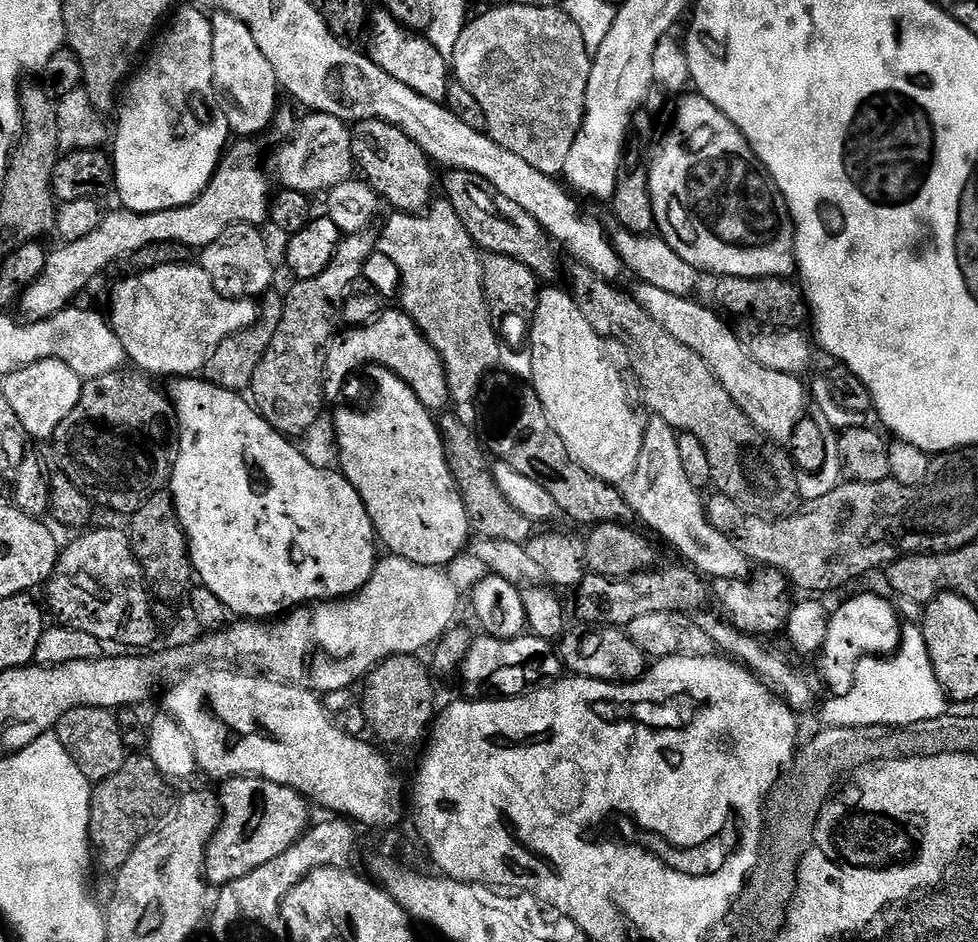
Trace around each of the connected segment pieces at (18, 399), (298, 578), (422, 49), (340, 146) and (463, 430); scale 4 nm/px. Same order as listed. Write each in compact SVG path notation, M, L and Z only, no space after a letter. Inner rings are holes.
M43 360L12 372L2 380L2 390L6 394L6 402L10 402L10 410L18 414L18 422L26 430L33 441L51 441L55 437L58 426L62 426L62 418L78 406L78 398L84 389L84 381L66 362Z
M176 378L171 381L171 384L170 399L174 409L174 420L178 425L178 447L175 449L172 462L170 491L180 525L184 528L184 534L188 539L188 554L192 557L192 570L198 577L199 583L203 587L214 590L214 594L218 594L218 598L222 598L222 602L228 607L229 613L257 622L268 622L298 608L326 600L343 600L360 592L362 586L370 582L376 569L378 541L374 526L370 522L370 514L358 490L354 490L354 486L345 478L343 472L312 465L304 457L301 449L284 433L270 426L270 422L266 422L266 418L261 416L241 393L219 388L203 378ZM248 468L260 468L260 476L264 479L264 489L261 492L256 489L256 484L252 481L252 472Z
M373 11L366 21L366 37L368 36L368 48L366 55L386 74L410 86L414 94L422 94L422 98L430 98L430 102L444 104L448 98L448 86L450 83L450 64L438 53L427 37L407 29L399 24L388 11Z
M309 111L296 133L272 156L272 168L284 188L313 194L331 190L342 182L353 179L352 133L349 125L330 114Z
M444 414L439 417L438 427L444 438L444 449L448 455L448 465L458 482L458 490L462 494L462 502L466 506L469 529L482 538L498 538L506 542L518 542L527 545L534 535L534 521L518 514L510 502L498 490L498 482L494 482L492 464L486 455L485 445L481 437L472 433L468 424L463 424L456 416Z

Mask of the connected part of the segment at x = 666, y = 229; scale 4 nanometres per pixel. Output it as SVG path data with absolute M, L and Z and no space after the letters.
M684 94L679 97L681 100L676 104L676 113L672 116L672 125L665 132L663 129L658 143L650 152L650 163L648 164L650 202L652 203L659 235L663 236L664 241L675 250L678 258L690 262L690 266L694 266L696 271L701 274L713 272L713 277L716 278L721 276L737 276L738 278L791 277L796 272L796 238L792 226L792 215L788 212L786 202L781 198L780 192L776 189L772 179L768 177L768 173L761 168L760 161L753 154L748 140L737 130L734 122L730 122L730 118L726 118L726 114L718 111L704 96L699 94L688 95Z

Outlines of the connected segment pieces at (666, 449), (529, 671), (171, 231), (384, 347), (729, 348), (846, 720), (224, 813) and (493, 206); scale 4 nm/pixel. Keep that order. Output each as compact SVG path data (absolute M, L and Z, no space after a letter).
M652 416L647 421L636 473L626 481L622 491L633 517L637 521L640 519L646 527L653 528L666 543L673 544L701 576L717 581L742 580L749 575L748 556L734 546L731 535L724 533L723 536L704 514L701 493L690 486L682 467L678 454L678 433L662 418Z
M480 634L473 639L471 650L460 663L458 676L464 679L466 687L472 688L473 697L507 698L524 696L545 682L555 681L561 672L560 653L551 640L543 640L531 634L499 640Z
M240 138L235 142L237 144L233 148L231 145L221 155L220 165L208 183L208 188L193 204L165 212L109 211L94 234L86 234L86 238L73 244L64 244L56 253L52 252L47 257L41 276L25 289L18 300L18 307L28 315L25 317L34 321L58 314L75 301L72 299L103 268L108 268L115 260L132 256L143 248L144 251L151 249L153 244L178 242L193 250L202 250L213 244L227 228L236 224L263 225L268 220L270 191L268 192L268 180L260 169L260 152L255 144L257 141Z
M385 310L378 319L370 324L363 324L361 328L349 327L347 330L337 331L324 354L324 383L331 391L333 388L340 392L348 380L348 375L359 368L388 368L398 378L402 378L402 382L406 382L406 386L410 386L414 394L418 394L418 402L422 402L422 406L426 406L429 412L443 413L447 409L444 407L449 407L452 399L450 386L446 382L444 363L412 319L402 310L395 311Z
M637 283L634 300L644 309L644 313L662 330L666 330L682 346L686 346L715 374L718 383L734 398L734 402L750 418L752 425L768 437L773 444L787 445L791 441L798 422L805 419L804 407L808 404L808 396L804 393L803 379L800 376L782 374L778 370L766 370L766 366L758 366L754 362L751 351L740 345L740 340L728 329L727 324L715 316L696 298L666 294L666 290L658 290L658 286Z
M903 625L900 644L892 655L861 657L848 686L846 694L830 699L821 708L820 720L824 725L840 728L836 730L866 730L914 722L933 723L943 719L950 707L944 688L933 672L924 632L919 625Z
M229 776L218 788L220 802L220 819L216 831L208 842L208 849L204 855L204 878L209 885L223 886L234 882L238 878L246 878L258 866L266 866L270 858L278 858L304 835L309 827L309 801L292 788L285 788L282 784L275 784L263 780L261 776Z
M449 171L445 176L445 199L454 206L454 212L466 227L466 232L481 251L512 257L531 269L538 280L555 281L552 279L558 274L558 262L554 258L554 242L540 223L535 222L522 206L515 205L510 198L495 192L492 184L477 175L464 171Z

